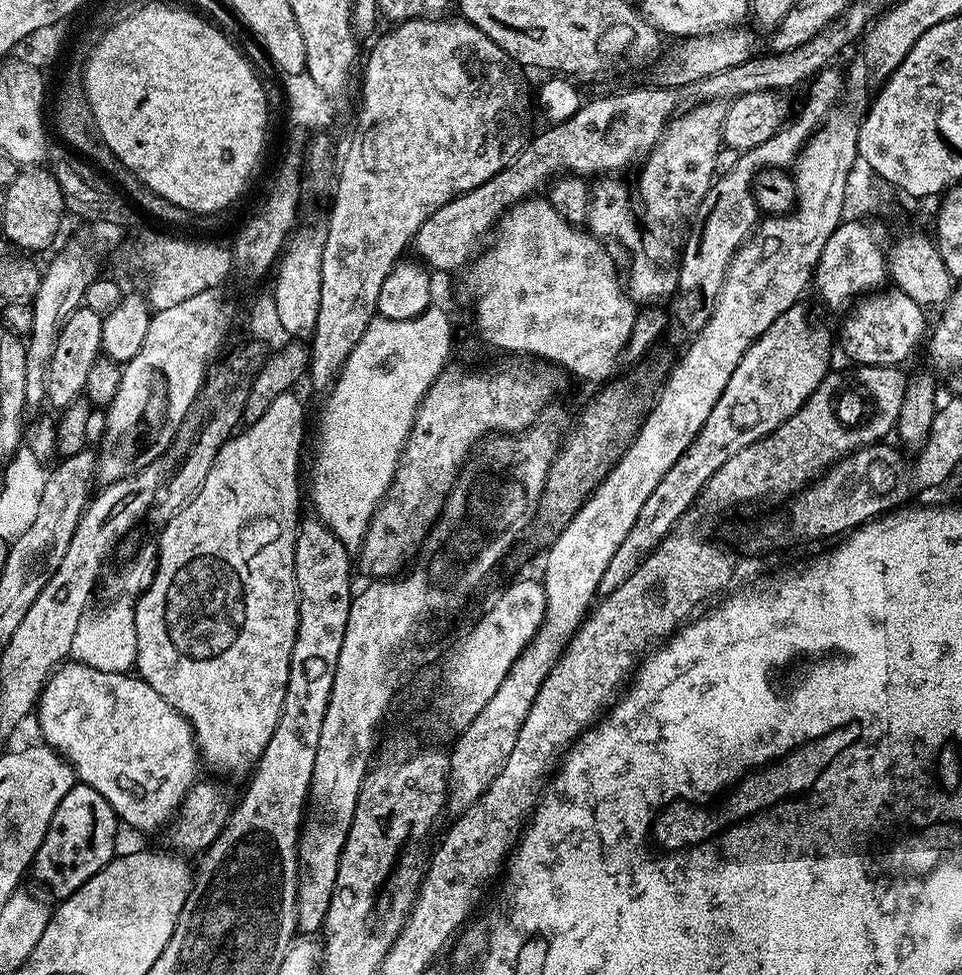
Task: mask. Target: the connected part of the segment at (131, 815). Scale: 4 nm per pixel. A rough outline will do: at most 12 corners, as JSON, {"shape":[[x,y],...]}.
{"shape":[[65,662],[43,743],[117,821],[158,831],[202,761],[139,675]]}

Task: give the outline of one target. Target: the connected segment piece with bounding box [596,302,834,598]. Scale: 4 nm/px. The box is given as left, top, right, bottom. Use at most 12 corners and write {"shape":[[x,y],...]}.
{"shape":[[804,302],[742,354],[662,474],[596,596],[685,519],[722,462],[782,426],[830,371]]}

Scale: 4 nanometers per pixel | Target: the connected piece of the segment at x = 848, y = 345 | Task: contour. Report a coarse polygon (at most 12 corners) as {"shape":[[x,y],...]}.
{"shape":[[899,288],[853,303],[838,344],[857,365],[904,366],[925,309]]}

